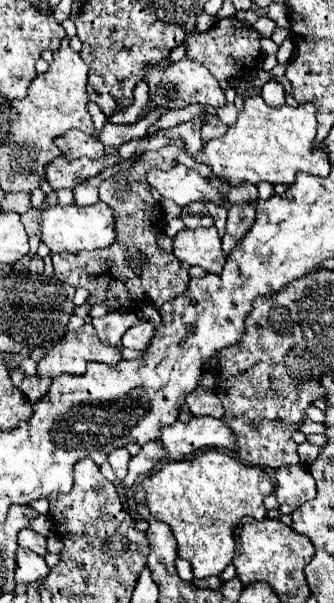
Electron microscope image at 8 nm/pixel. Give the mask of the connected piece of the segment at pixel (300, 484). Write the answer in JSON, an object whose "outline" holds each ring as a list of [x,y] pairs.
{"outline":[[[294,465],[294,467],[280,467],[276,471],[278,487],[276,499],[280,503],[280,513],[292,513],[302,503],[310,501],[316,495],[316,485],[308,465]]]}

